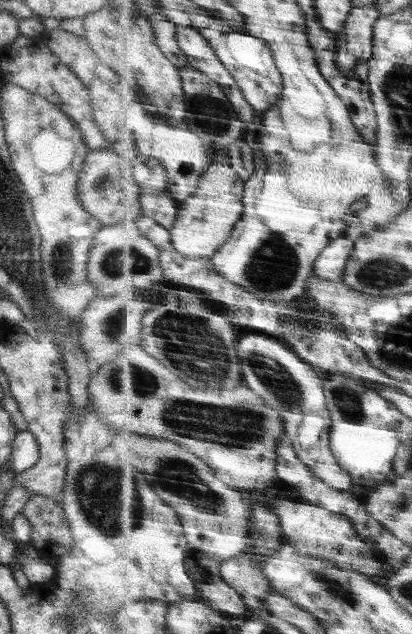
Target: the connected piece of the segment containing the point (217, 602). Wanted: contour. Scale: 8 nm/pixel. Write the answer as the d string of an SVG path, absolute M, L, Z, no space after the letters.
M220 579L214 583L198 581L196 587L198 587L197 599L207 606L228 612L235 617L246 615L247 605L243 595L226 580Z

